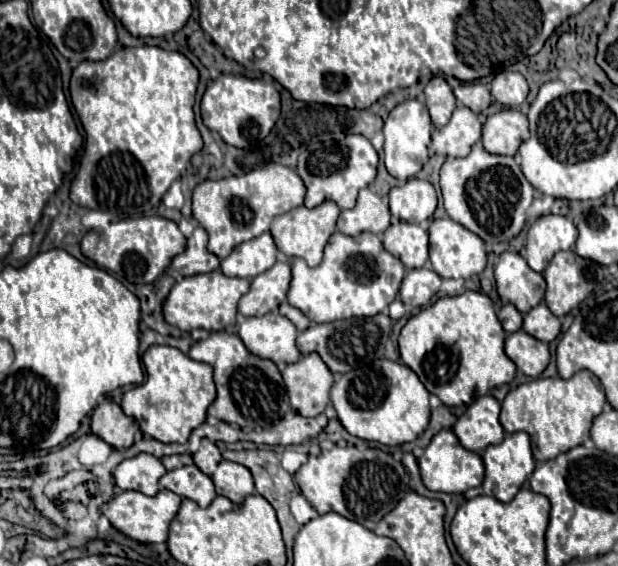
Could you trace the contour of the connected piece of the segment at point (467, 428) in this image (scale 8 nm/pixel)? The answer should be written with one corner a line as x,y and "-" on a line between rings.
493,396
475,398
453,426
459,442
471,452
481,452
491,444
503,442
505,430
499,424
499,410
501,404

